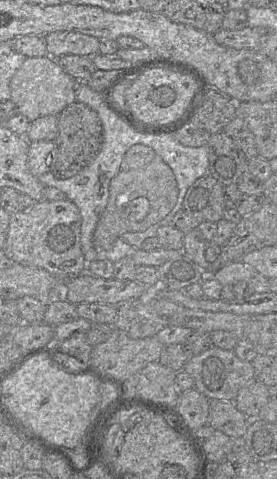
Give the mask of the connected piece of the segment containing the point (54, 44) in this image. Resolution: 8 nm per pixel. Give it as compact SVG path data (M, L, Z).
M57 31L44 36L47 54L53 58L63 55L93 57L99 51L100 40L80 32Z

